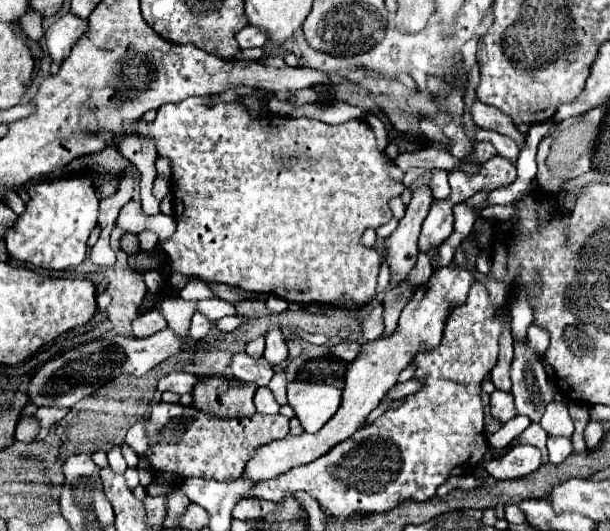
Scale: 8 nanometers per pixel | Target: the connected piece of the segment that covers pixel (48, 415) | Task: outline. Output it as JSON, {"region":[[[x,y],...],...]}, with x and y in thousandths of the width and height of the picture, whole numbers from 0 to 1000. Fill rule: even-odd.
{"region":[[[95,765],[66,768],[66,772],[56,780],[56,783],[66,791],[66,798],[69,798],[69,810],[66,810],[66,817],[62,817],[62,825],[59,825],[59,829],[75,825],[75,817],[79,817],[82,802],[85,802],[85,798],[92,798],[95,791],[102,791],[108,780],[111,780],[111,772],[108,772],[108,768],[95,768]]]}

